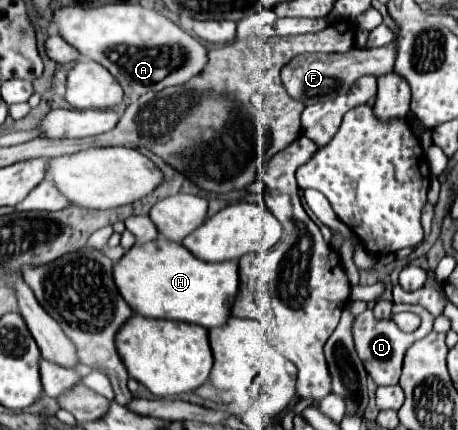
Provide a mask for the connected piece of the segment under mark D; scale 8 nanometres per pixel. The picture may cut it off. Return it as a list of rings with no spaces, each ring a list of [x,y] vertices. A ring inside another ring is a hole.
[[[393,305],[393,313],[399,313],[399,311],[413,311],[413,313],[417,313],[421,317],[421,325],[413,333],[405,333],[391,319],[377,321],[373,317],[373,311],[371,309],[363,311],[355,319],[355,323],[353,323],[353,339],[355,339],[357,353],[359,353],[361,361],[365,363],[365,369],[371,373],[371,377],[373,377],[373,381],[377,385],[395,385],[399,381],[399,375],[401,375],[401,363],[403,363],[405,349],[409,345],[413,345],[413,341],[423,339],[433,329],[435,317],[427,309],[423,309],[421,305]]]

